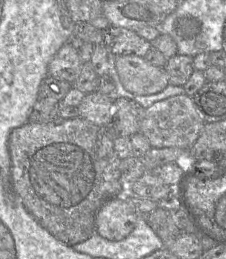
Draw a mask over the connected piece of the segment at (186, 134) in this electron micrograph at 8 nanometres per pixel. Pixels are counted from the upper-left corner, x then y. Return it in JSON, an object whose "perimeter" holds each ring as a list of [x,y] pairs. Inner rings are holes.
{"perimeter":[[[180,94],[157,101],[146,108],[139,132],[146,137],[152,148],[175,147],[188,151],[198,139],[204,125],[192,97]]]}

